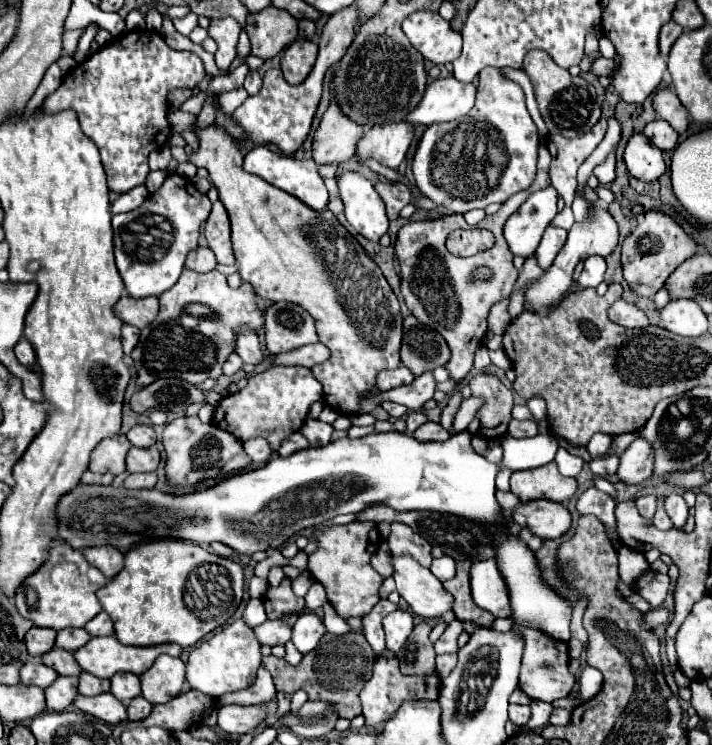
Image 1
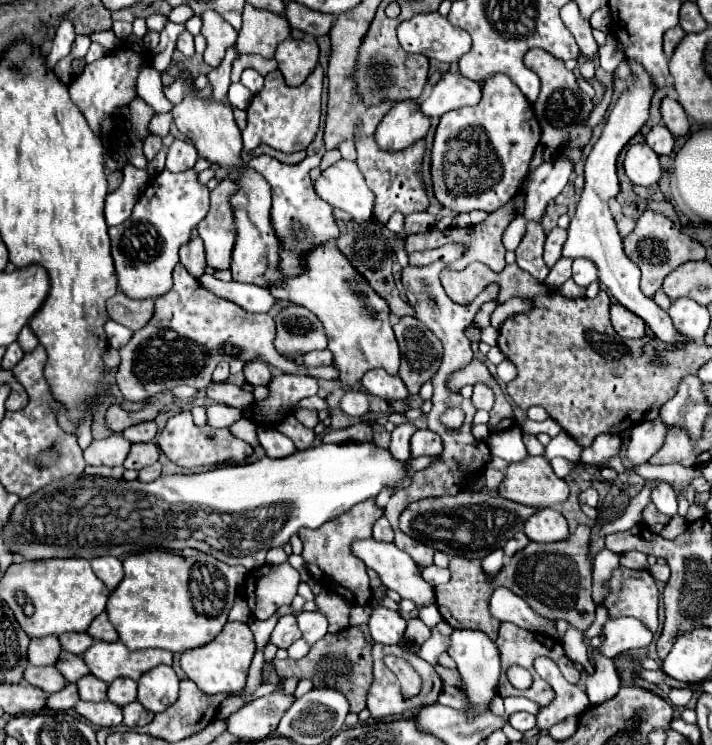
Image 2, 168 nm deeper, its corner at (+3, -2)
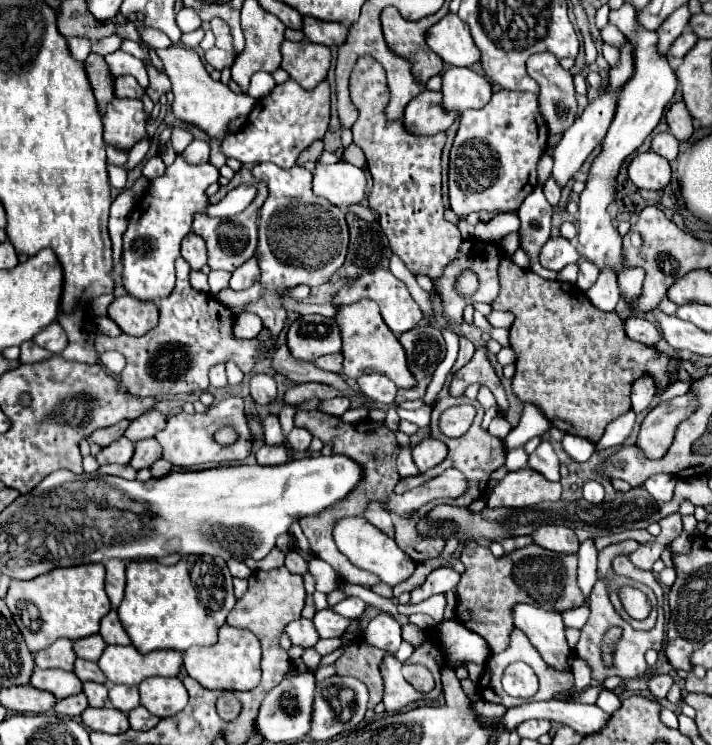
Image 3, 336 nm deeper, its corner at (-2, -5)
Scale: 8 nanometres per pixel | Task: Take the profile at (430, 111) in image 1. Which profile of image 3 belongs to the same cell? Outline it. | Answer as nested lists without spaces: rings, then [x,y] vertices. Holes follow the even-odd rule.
[[[449,68],[443,74],[443,108],[461,114],[469,108],[483,108],[491,100],[491,84],[469,68]]]

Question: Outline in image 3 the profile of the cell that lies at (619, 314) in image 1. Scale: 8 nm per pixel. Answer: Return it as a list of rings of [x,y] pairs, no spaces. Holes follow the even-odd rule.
[[[629,316],[625,320],[625,332],[631,340],[637,340],[637,342],[643,342],[647,346],[655,346],[661,338],[657,326],[645,318],[639,318],[639,316]]]

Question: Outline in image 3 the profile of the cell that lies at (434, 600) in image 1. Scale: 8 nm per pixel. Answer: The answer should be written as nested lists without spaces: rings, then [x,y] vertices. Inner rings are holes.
[[[353,516],[353,518],[343,518],[335,530],[333,530],[333,538],[335,544],[339,546],[339,550],[351,560],[351,564],[359,566],[361,570],[373,572],[375,576],[379,576],[381,582],[389,584],[389,586],[397,586],[405,580],[409,580],[417,568],[417,564],[395,544],[393,538],[381,534],[371,522],[367,522],[365,518]]]

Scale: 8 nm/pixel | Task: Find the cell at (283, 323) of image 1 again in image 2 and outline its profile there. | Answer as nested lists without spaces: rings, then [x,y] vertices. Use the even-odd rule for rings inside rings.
[[[288,305],[276,315],[276,349],[288,359],[298,359],[308,351],[326,349],[324,325],[316,315],[300,305]]]

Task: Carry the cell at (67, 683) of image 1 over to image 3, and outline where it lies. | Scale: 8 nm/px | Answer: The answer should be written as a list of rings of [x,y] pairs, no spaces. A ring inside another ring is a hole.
[[[79,692],[79,694],[75,694],[75,696],[69,696],[69,698],[63,698],[63,700],[59,700],[59,702],[53,706],[55,714],[59,714],[59,716],[69,716],[69,718],[79,716],[85,708],[87,708],[87,696],[85,696],[83,692]]]

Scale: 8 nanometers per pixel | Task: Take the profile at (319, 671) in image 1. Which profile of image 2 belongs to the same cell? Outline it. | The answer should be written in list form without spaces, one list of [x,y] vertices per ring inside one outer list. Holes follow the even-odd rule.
[[[348,627],[340,633],[328,633],[316,641],[304,659],[274,659],[272,667],[280,679],[292,675],[312,679],[314,687],[334,687],[346,695],[350,701],[350,711],[360,713],[366,707],[368,687],[372,685],[372,641],[368,641],[360,627]]]

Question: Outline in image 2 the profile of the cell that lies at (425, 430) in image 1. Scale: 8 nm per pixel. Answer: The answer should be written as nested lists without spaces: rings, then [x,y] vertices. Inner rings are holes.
[[[428,429],[416,431],[410,439],[410,445],[412,445],[412,457],[422,457],[422,455],[436,457],[442,451],[442,439]]]

